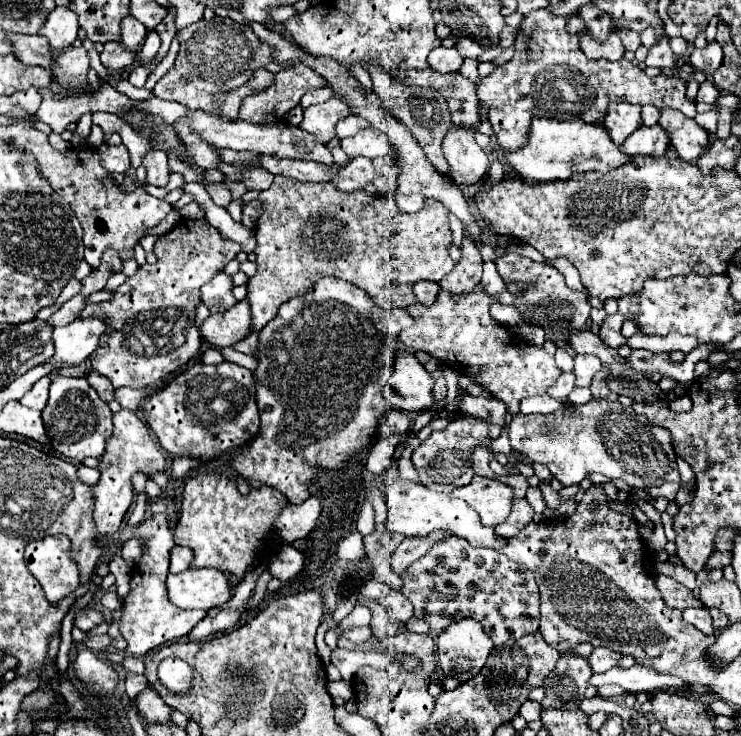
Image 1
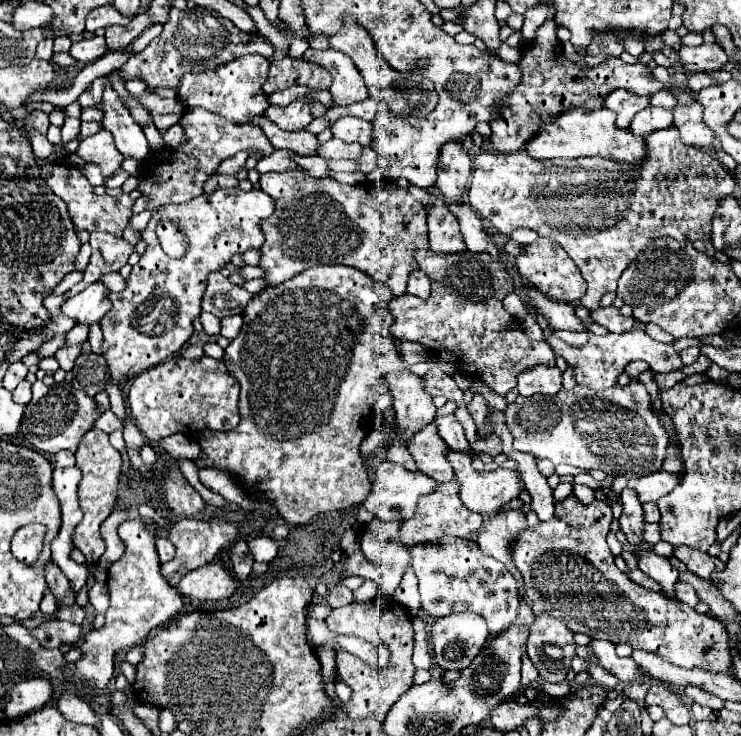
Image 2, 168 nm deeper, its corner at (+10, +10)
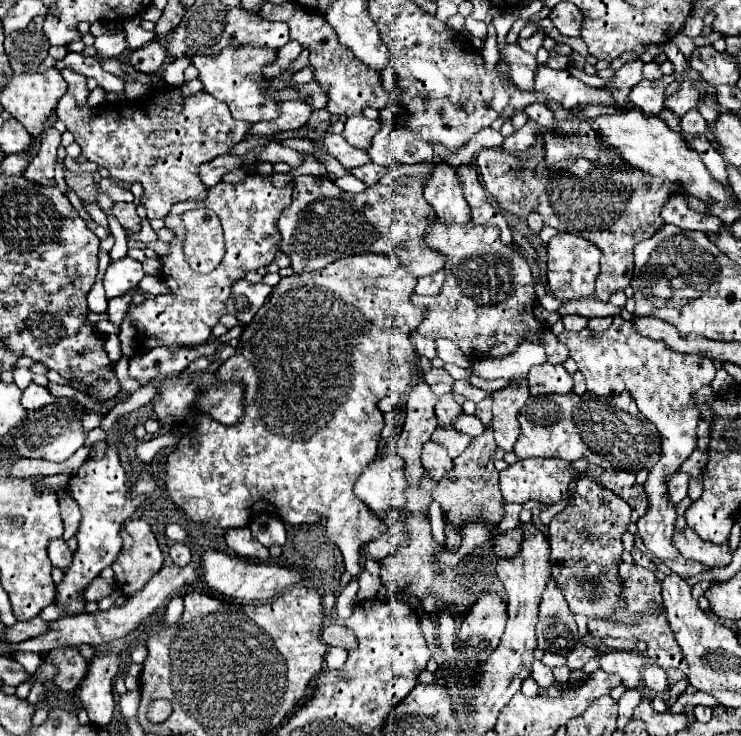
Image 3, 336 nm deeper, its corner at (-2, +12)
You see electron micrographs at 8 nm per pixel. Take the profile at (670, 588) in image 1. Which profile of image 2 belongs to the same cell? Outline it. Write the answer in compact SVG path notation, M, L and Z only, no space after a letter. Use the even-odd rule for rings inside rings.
M632 570L632 572L628 572L628 576L634 580L634 582L638 582L638 584L642 584L642 586L646 586L646 588L650 588L650 590L660 590L660 584L656 582L656 580L652 580L652 578L648 578L642 570Z

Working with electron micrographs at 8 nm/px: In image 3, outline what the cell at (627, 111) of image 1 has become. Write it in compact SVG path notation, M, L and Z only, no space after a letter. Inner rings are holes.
M662 76L660 80L642 80L640 84L636 84L636 88L632 88L630 92L630 102L636 104L646 116L656 116L656 112L660 112L660 108L664 108L664 86L670 84L674 80L674 76Z

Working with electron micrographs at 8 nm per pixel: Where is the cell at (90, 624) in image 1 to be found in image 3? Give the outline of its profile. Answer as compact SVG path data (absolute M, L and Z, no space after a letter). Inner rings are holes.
M56 538L56 540L50 540L48 544L48 556L52 560L54 566L58 568L68 568L68 564L72 562L72 552L68 548L68 544L62 540L62 538Z

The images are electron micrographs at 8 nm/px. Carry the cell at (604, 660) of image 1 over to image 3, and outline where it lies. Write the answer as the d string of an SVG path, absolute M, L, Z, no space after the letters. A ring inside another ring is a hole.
M656 664L644 668L644 684L654 692L666 692L670 688L670 680L666 676L666 670L662 670Z

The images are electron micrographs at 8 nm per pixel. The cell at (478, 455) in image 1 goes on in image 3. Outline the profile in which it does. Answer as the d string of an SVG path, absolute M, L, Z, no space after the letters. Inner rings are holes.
M452 394L442 396L442 398L438 400L438 404L436 404L436 416L438 416L438 422L440 422L442 426L446 426L446 428L452 428L454 420L458 418L460 412L462 412L462 408L454 402Z

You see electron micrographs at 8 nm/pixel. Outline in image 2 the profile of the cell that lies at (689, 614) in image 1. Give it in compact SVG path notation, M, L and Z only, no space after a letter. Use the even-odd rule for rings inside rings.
M676 582L676 584L674 584L674 594L676 594L676 598L678 598L680 602L684 602L684 604L688 604L688 606L692 606L692 608L700 602L696 590L694 590L690 584L686 584L686 582Z

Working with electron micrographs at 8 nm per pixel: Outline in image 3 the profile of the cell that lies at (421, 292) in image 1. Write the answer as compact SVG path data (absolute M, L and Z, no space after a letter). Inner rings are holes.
M436 272L436 274L430 274L430 276L424 276L418 280L414 292L416 294L438 294L440 288L442 288L442 282L444 282L444 272Z

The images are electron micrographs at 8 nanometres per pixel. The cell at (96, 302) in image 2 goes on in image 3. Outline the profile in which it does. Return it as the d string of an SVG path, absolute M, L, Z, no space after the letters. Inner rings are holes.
M128 256L110 262L106 276L104 276L104 288L106 288L106 298L116 298L122 296L128 290L134 290L138 282L144 278L142 262L132 260Z

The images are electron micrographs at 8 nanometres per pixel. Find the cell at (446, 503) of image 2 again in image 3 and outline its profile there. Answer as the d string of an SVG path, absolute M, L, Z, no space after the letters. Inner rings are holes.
M486 428L482 436L474 438L470 446L458 458L454 458L454 468L432 490L432 498L440 502L442 510L452 510L452 522L462 522L462 528L470 524L468 514L472 514L476 508L482 508L486 520L490 520L492 524L498 524L502 520L502 494L498 488L498 470L494 468L492 460L496 448L498 446L494 440L494 430Z

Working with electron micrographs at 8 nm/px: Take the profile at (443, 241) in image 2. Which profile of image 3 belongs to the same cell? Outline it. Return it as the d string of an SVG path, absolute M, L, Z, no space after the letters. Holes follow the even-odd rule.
M438 162L430 180L424 186L424 198L432 204L436 216L444 222L470 222L468 216L468 202L464 200L462 184L456 176L456 168L448 162Z

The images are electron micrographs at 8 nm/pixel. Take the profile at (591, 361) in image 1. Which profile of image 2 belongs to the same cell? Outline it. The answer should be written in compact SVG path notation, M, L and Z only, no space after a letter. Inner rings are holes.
M556 332L556 336L574 348L582 348L588 342L588 332Z

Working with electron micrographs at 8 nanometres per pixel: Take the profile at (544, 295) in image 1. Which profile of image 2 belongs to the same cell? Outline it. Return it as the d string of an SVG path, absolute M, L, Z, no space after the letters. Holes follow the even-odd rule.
M538 238L534 244L528 244L524 248L524 252L516 258L516 268L522 278L526 278L530 284L534 284L540 292L548 294L556 302L576 304L586 294L586 282L584 282L578 266L572 262L572 258L560 246L552 246L552 242L548 242L548 238Z

